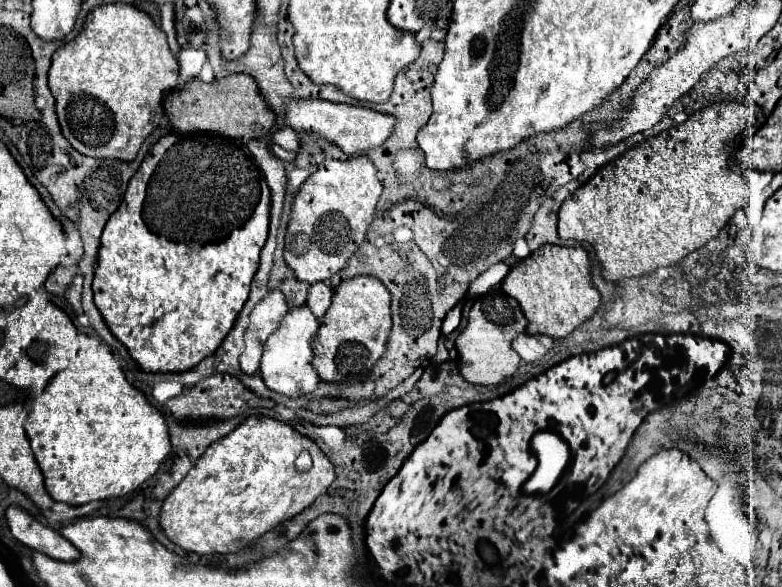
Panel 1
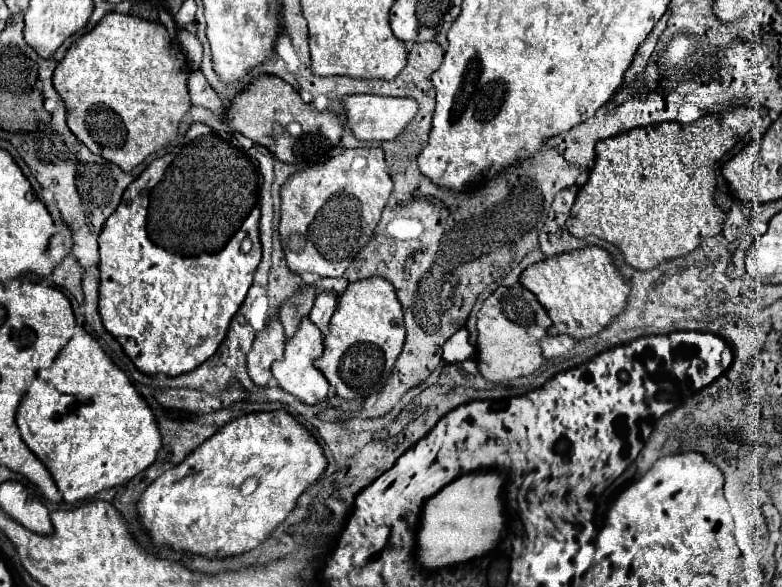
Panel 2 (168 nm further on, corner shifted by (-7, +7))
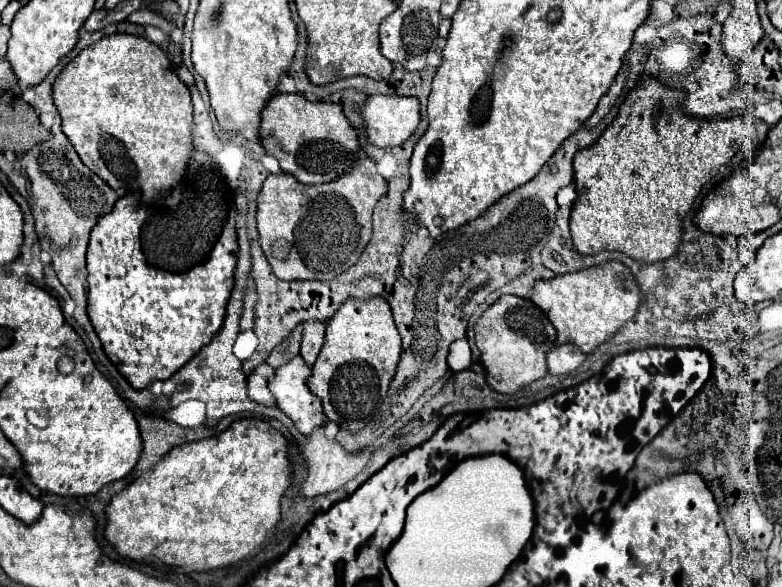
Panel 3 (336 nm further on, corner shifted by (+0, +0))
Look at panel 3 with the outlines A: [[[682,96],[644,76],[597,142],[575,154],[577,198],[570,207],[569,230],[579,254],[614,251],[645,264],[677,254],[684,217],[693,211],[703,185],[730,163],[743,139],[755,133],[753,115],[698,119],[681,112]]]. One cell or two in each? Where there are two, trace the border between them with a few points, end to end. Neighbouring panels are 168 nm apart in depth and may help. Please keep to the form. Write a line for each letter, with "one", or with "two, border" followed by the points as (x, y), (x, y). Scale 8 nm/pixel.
A: one

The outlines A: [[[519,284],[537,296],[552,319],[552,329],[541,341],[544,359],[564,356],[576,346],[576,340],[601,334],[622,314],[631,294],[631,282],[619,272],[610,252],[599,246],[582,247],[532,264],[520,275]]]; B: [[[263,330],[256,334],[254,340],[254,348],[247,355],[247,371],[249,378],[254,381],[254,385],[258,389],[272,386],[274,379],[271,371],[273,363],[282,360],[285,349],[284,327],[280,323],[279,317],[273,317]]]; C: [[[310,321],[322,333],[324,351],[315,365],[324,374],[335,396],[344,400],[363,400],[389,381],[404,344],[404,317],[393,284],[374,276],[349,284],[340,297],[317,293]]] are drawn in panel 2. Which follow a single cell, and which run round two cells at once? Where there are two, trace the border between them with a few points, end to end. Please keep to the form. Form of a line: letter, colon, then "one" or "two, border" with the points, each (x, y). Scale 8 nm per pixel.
A: two, border (549, 335), (562, 333), (569, 335), (575, 340)
B: one
C: two, border (337, 297), (336, 305), (328, 324), (327, 334), (323, 337)

